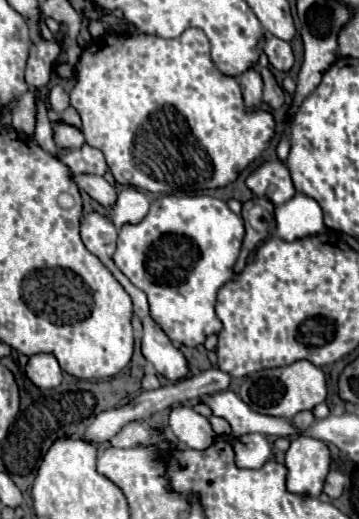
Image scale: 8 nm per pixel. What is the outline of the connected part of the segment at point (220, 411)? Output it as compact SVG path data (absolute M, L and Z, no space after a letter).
M224 391L224 393L214 393L210 397L210 409L214 415L224 417L230 427L232 435L250 435L250 433L262 433L262 435L272 435L272 437L286 437L300 433L294 429L294 425L282 417L270 417L270 415L260 415L252 411L236 393Z

